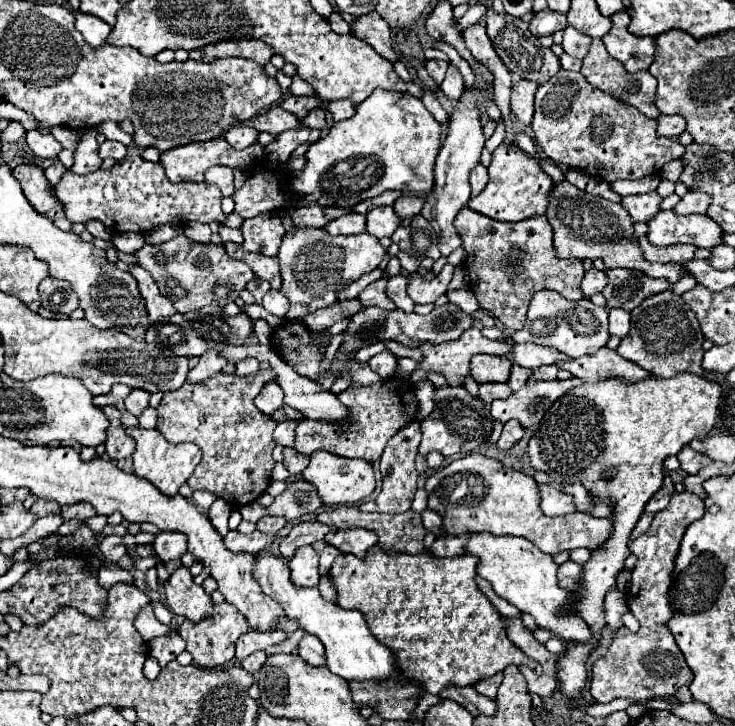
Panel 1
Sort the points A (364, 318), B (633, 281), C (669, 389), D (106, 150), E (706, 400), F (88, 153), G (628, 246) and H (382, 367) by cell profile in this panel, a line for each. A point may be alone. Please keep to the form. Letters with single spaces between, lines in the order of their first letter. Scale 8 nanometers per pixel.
A
B
C E
D
F
G
H

